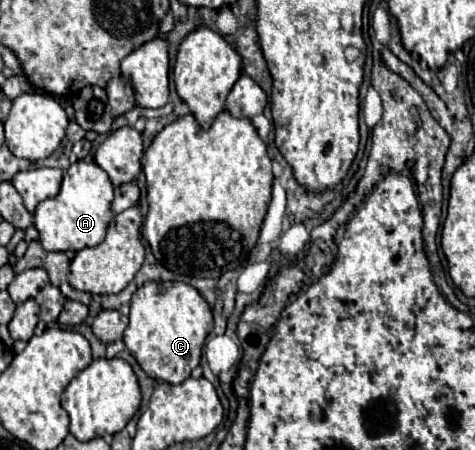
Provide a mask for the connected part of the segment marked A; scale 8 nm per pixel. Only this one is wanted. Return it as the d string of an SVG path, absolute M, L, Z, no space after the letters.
M76 161L64 173L60 193L52 199L42 201L34 213L34 225L40 231L40 243L46 251L80 251L86 247L96 247L104 241L108 223L114 213L110 203L114 199L114 187L108 173L96 163Z

